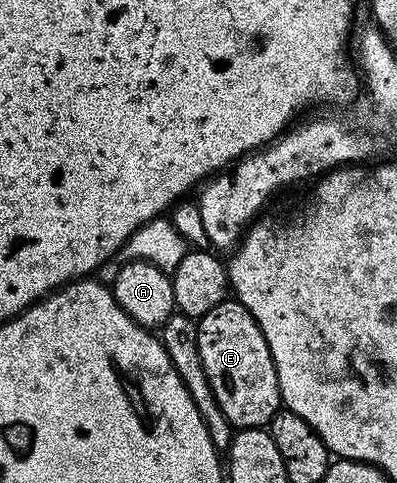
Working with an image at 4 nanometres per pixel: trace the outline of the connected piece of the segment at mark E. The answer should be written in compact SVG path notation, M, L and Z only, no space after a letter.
M227 300L216 304L212 312L197 319L197 324L200 360L204 360L204 372L208 376L208 384L212 384L212 392L216 396L216 404L220 404L220 412L224 412L231 426L238 430L257 430L269 427L270 421L282 406L282 393L278 383L276 364L268 348L268 340L264 340L264 332L260 332L248 308L241 306L237 300Z

